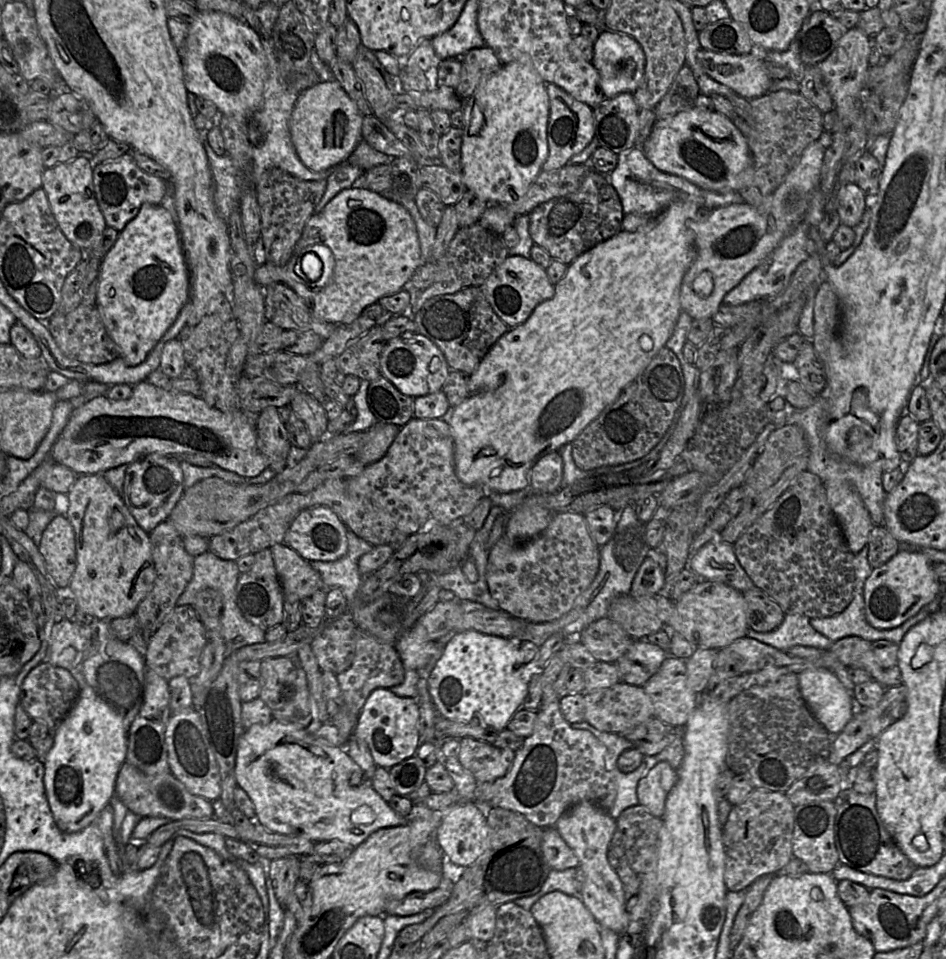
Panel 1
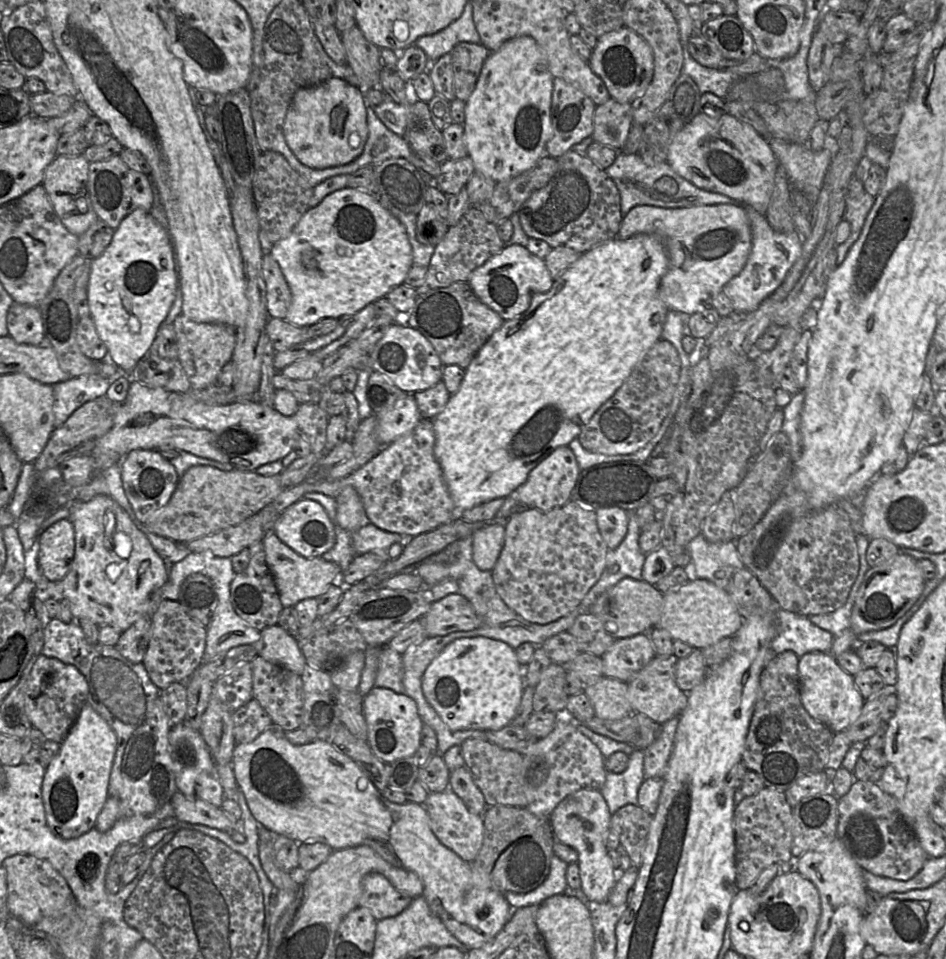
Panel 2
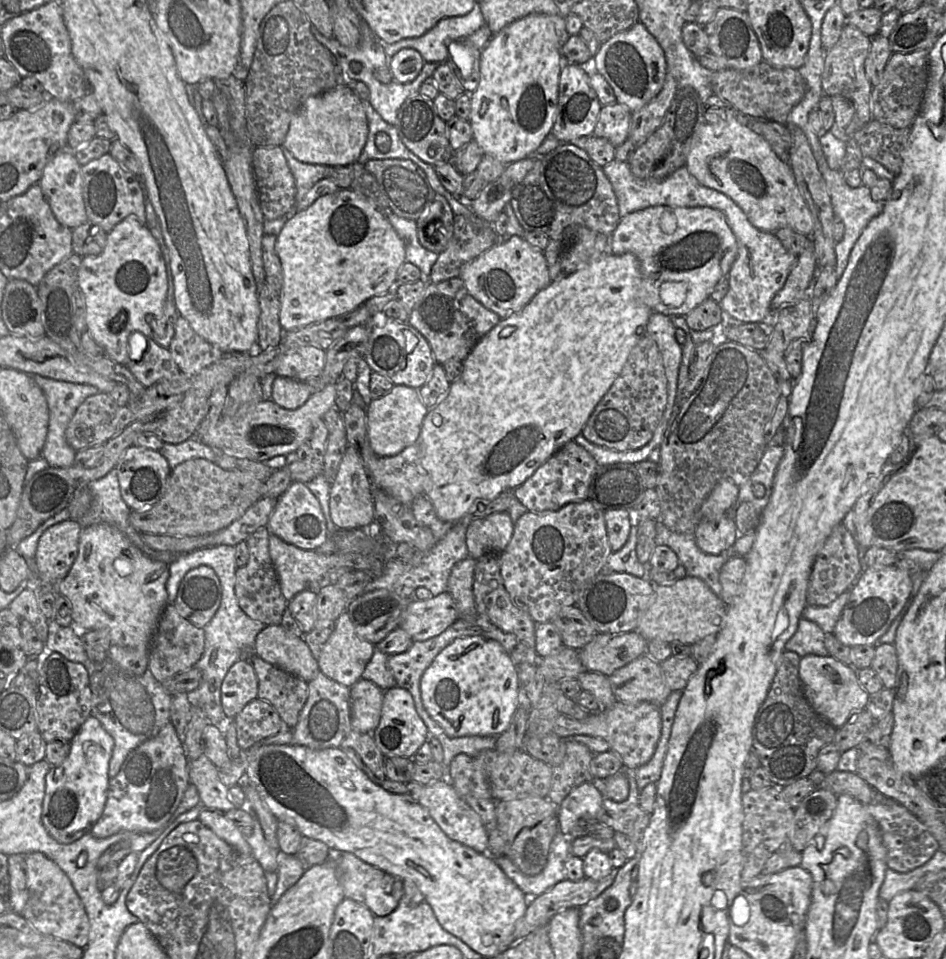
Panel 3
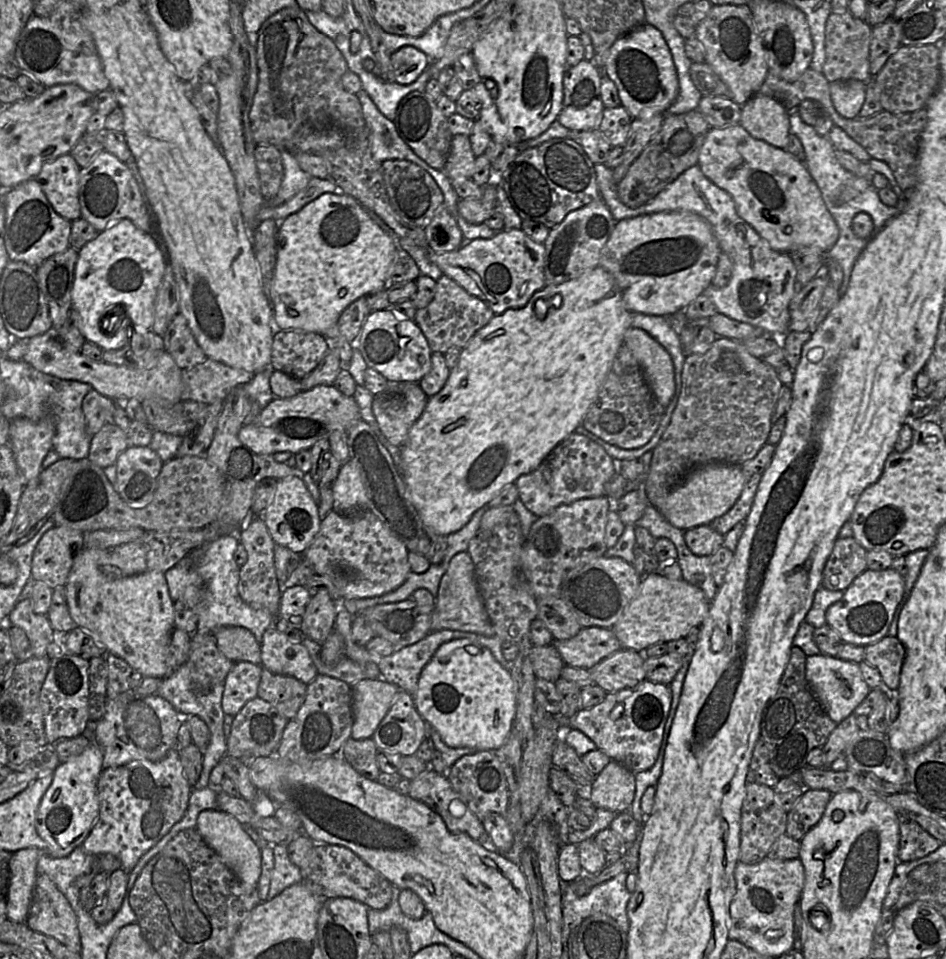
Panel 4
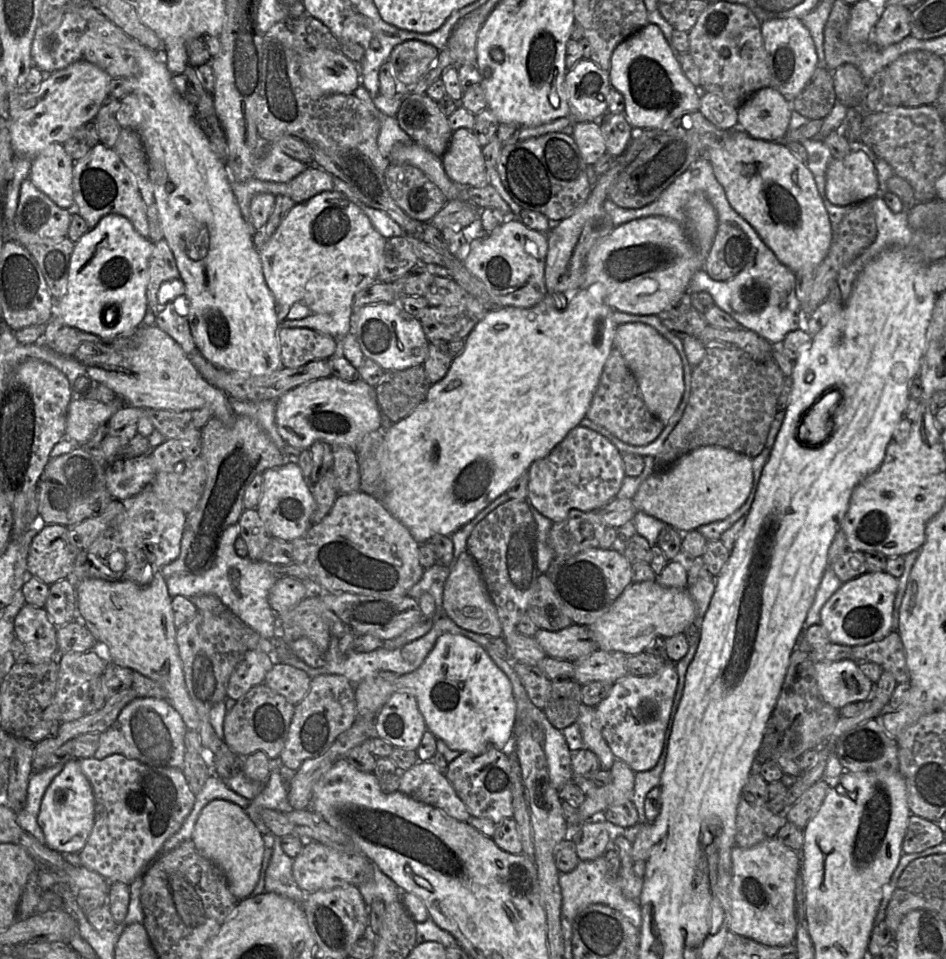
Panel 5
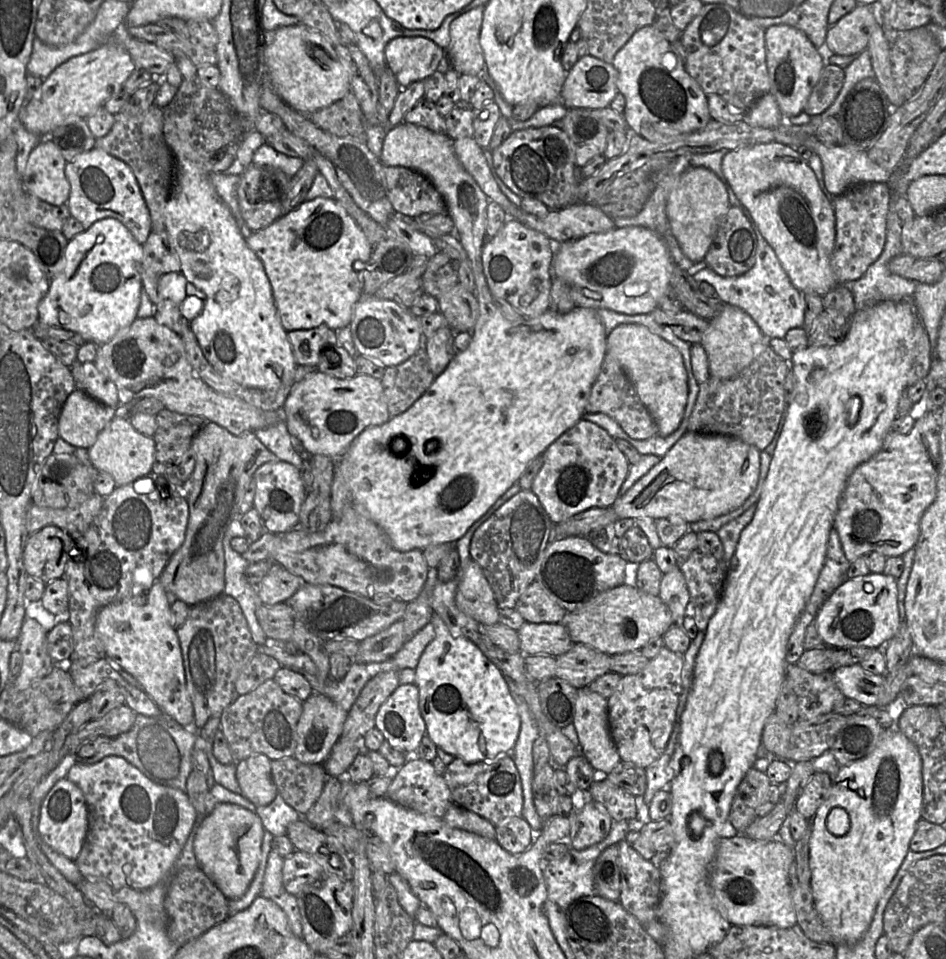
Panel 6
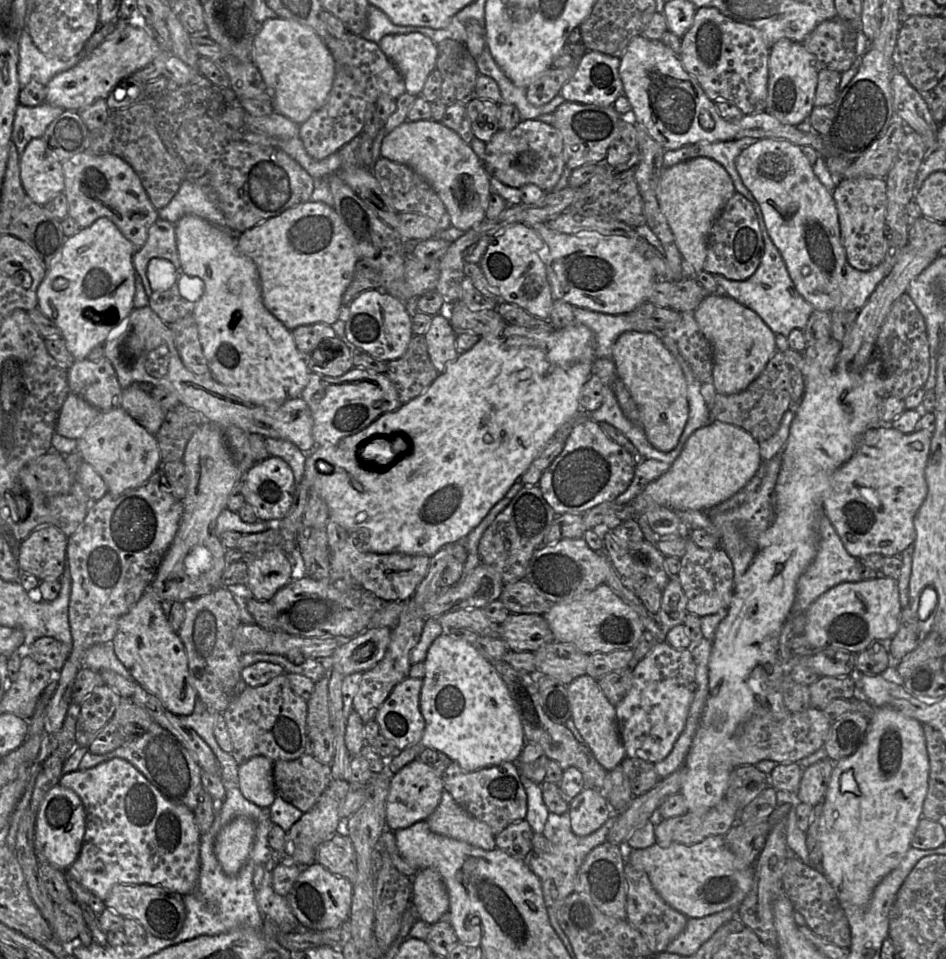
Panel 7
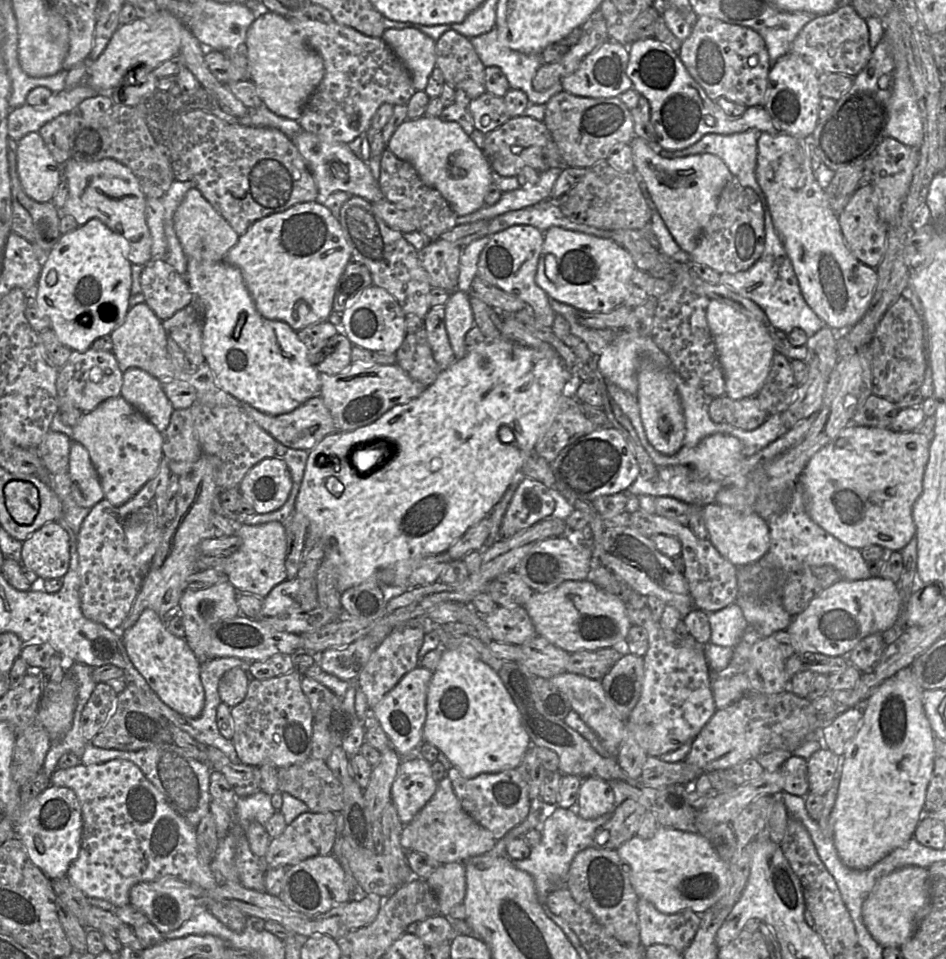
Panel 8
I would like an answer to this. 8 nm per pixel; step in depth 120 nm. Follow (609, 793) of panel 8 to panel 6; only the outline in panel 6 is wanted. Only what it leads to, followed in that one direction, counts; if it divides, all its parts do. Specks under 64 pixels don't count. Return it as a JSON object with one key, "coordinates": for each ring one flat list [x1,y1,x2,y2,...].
{"coordinates":[[577,797,575,808,567,816,571,820,568,842,577,850,601,842,609,834,614,820,608,811,593,799]]}

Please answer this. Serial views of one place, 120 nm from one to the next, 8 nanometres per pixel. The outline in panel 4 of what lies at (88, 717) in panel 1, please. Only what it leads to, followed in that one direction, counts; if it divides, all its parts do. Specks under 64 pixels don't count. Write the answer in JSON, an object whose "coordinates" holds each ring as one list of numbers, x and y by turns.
{"coordinates":[[95,742,73,760,60,763,53,771,53,780,44,794,36,815,36,829,46,842,46,853,54,858,68,856,81,846,99,815,97,782,103,763,103,751]]}

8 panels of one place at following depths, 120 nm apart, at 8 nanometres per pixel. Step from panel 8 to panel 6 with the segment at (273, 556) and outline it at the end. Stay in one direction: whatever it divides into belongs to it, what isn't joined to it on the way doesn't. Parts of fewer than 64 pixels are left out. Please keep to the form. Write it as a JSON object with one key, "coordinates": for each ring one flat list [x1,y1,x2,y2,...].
{"coordinates":[[274,563,256,586,258,600,265,605,286,602,300,586,298,576]]}

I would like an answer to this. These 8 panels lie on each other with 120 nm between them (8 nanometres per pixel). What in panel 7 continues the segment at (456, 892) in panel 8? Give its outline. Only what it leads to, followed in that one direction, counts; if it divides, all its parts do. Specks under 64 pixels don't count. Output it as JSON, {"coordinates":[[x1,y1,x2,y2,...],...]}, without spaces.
{"coordinates":[[421,869,412,881,411,903,420,920,434,924,448,911,449,896,444,881,434,869]]}

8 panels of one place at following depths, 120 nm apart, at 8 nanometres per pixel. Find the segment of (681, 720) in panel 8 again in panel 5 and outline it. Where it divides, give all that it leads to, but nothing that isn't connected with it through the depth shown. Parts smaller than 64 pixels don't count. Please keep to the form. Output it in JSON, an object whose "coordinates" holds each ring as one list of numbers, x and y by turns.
{"coordinates":[[667,662,657,673,651,676,627,674,613,683,609,695,595,708,600,730,616,758,625,762,634,772,648,771,658,762,662,753,665,731,673,705,678,684,675,663]]}

